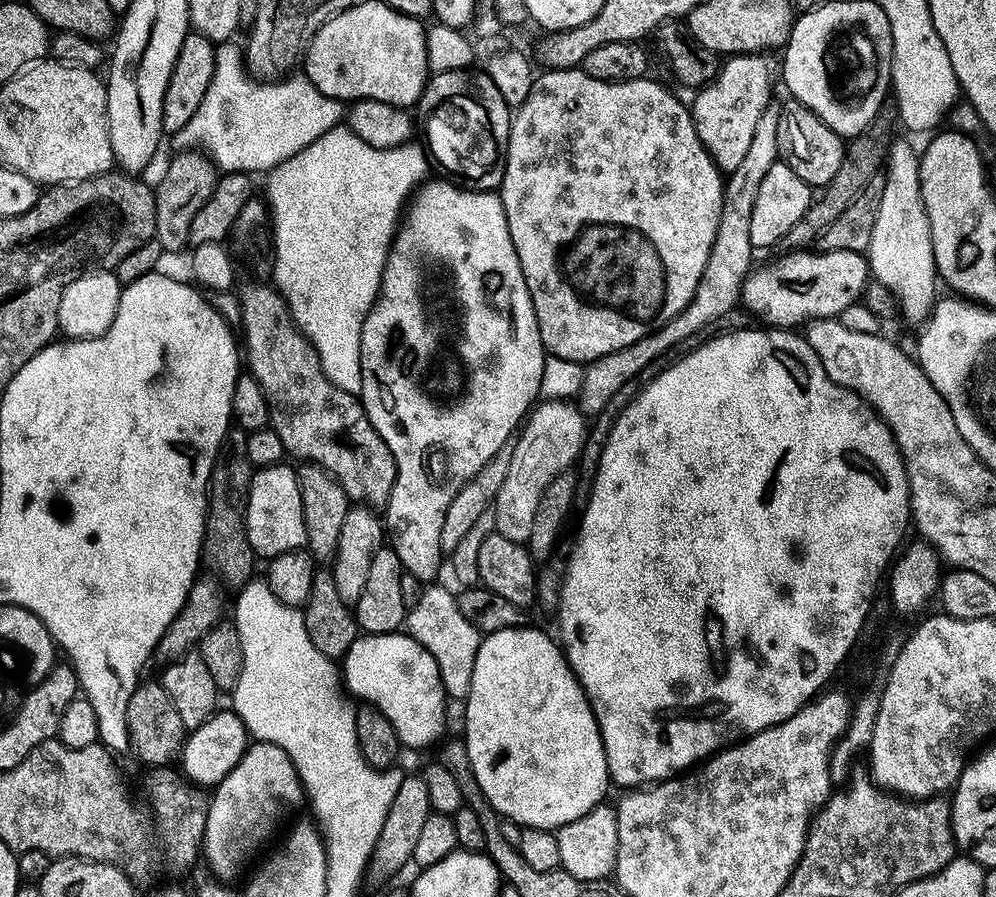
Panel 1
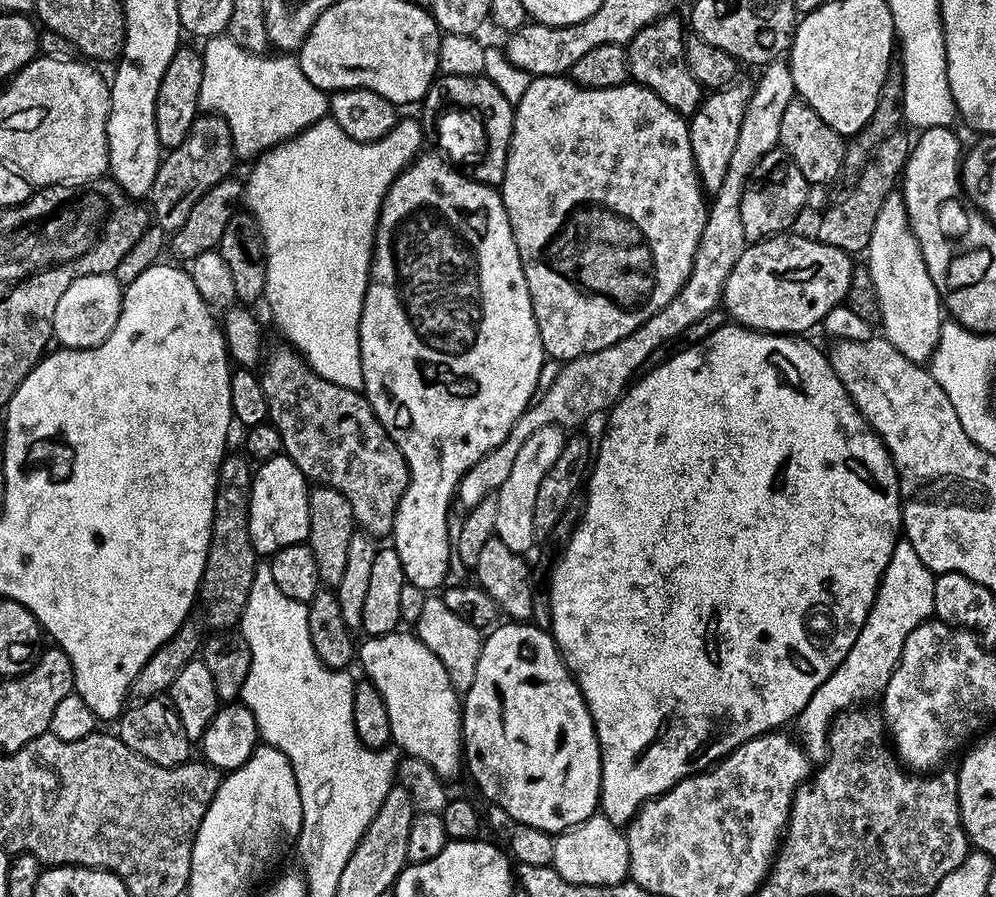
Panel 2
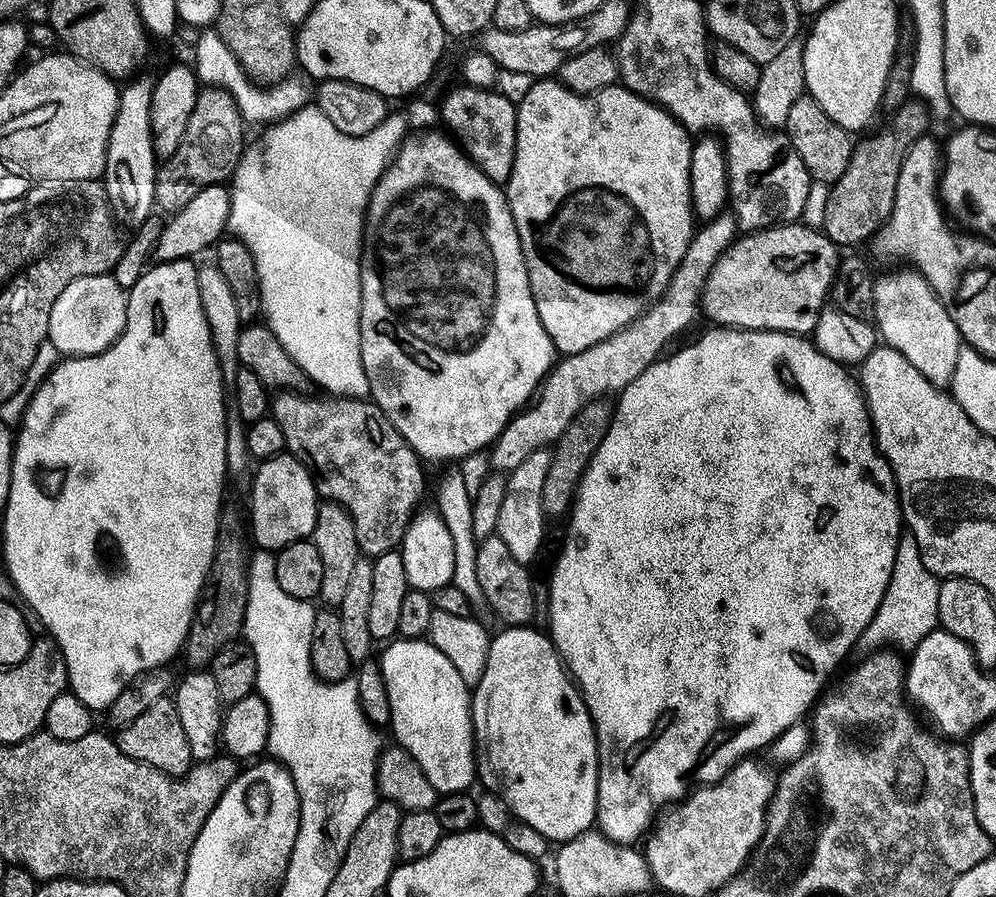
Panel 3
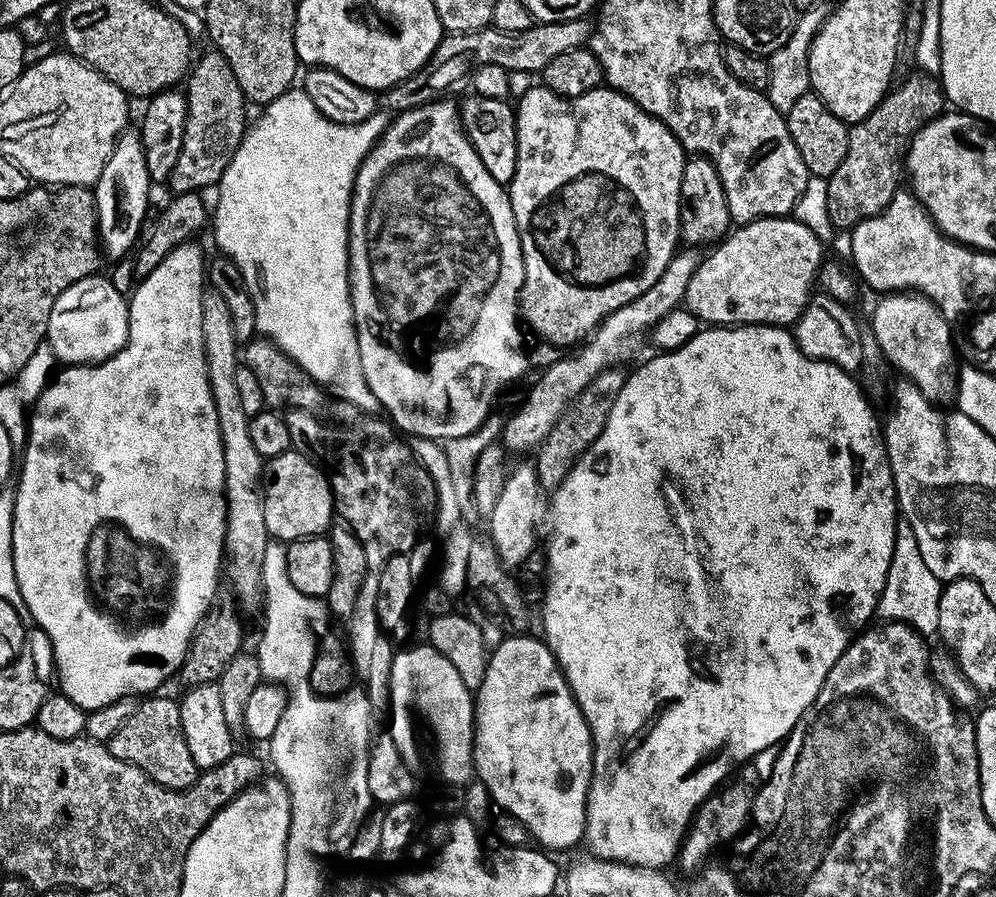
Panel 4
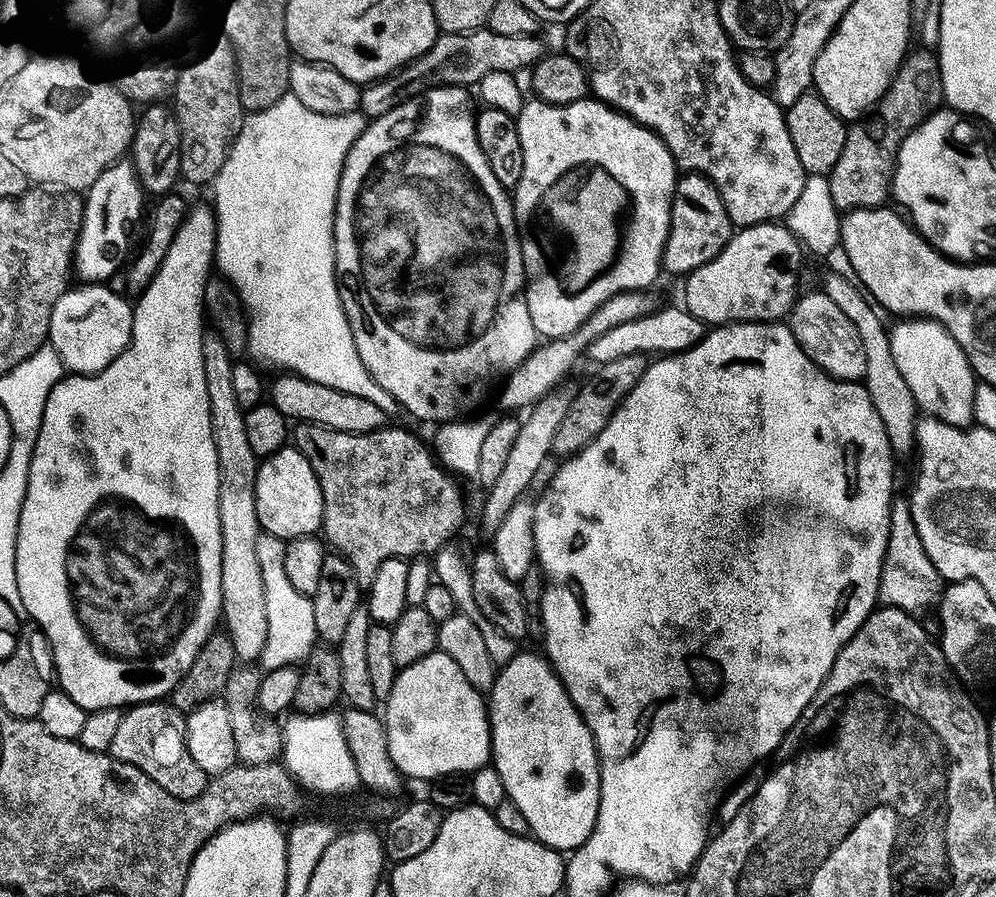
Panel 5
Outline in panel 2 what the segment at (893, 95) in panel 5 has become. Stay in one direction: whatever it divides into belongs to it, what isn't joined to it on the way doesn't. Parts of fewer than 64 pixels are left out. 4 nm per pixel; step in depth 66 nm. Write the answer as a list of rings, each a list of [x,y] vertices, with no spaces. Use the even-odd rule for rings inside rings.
[[[898,131],[883,140],[870,162],[866,162],[861,170],[860,177],[851,185],[852,193],[845,200],[840,200],[837,204],[829,203],[823,209],[824,217],[815,232],[823,244],[838,246],[838,250],[849,254],[863,253],[867,249],[870,234],[874,234],[874,222],[878,222],[878,212],[882,210],[882,202],[886,202],[890,193],[897,191],[904,165],[908,163],[910,140],[904,135],[903,131]]]

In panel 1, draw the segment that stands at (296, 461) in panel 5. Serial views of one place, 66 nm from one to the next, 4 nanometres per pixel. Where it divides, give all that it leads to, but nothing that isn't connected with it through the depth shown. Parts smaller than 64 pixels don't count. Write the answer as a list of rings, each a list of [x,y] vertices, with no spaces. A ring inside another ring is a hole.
[[[281,462],[270,466],[269,468],[261,468],[255,473],[252,477],[252,485],[248,491],[248,514],[244,517],[246,526],[248,527],[248,537],[250,538],[250,546],[252,547],[253,552],[256,553],[257,557],[260,558],[271,558],[277,556],[278,554],[286,554],[290,550],[295,548],[304,548],[308,543],[308,535],[306,534],[306,518],[302,514],[302,494],[298,490],[298,482],[296,481],[296,468],[290,466],[287,468],[287,463]]]

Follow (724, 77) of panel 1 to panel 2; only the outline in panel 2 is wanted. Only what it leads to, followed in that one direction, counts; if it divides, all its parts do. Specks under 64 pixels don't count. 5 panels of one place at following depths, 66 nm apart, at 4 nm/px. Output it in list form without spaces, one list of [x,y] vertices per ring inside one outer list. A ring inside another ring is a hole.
[[[737,82],[728,88],[713,91],[703,99],[700,107],[690,117],[690,150],[694,154],[696,172],[705,193],[715,194],[722,182],[726,182],[726,170],[730,170],[730,158],[734,158],[744,112],[748,109],[753,89],[751,83],[748,85]]]

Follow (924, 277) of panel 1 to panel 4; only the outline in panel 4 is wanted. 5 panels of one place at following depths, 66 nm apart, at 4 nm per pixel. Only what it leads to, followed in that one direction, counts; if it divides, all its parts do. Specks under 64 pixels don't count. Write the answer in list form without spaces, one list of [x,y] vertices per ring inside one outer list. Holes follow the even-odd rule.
[[[888,294],[872,312],[871,335],[883,352],[883,359],[912,381],[922,394],[937,406],[948,406],[956,400],[958,387],[958,348],[952,345],[953,325],[945,320],[932,301],[919,294]]]

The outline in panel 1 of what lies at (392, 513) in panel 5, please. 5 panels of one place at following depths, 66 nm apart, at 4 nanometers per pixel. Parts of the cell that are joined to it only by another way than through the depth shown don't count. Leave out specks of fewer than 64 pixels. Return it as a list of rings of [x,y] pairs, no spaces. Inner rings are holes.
[[[268,282],[252,283],[256,284],[242,285],[243,283],[241,283],[238,288],[240,305],[242,306],[242,318],[240,321],[242,323],[242,329],[244,328],[244,340],[242,336],[242,342],[243,345],[245,342],[248,346],[248,352],[246,348],[246,368],[250,375],[256,379],[258,386],[262,386],[262,394],[266,394],[266,406],[270,406],[270,427],[274,430],[274,434],[278,434],[278,438],[282,438],[282,446],[284,447],[285,453],[289,457],[297,456],[297,461],[317,464],[325,468],[340,483],[342,490],[346,490],[349,501],[359,502],[361,505],[373,510],[383,509],[387,505],[396,482],[396,463],[394,462],[394,454],[390,454],[390,446],[386,446],[386,442],[382,442],[378,430],[374,430],[374,426],[370,422],[370,418],[366,414],[366,410],[359,399],[353,393],[342,390],[338,386],[334,386],[334,382],[330,382],[330,378],[322,370],[322,362],[318,358],[314,346],[308,340],[307,336],[300,331],[299,326],[292,321],[292,311],[288,309],[288,303],[285,302],[279,291]]]

